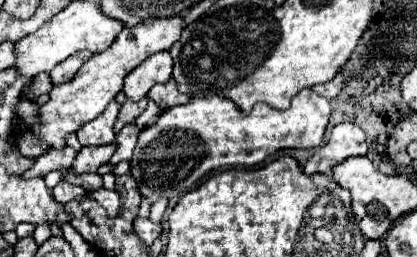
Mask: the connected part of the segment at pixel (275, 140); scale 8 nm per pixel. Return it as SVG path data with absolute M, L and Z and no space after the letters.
M303 89L293 97L293 103L289 109L279 111L265 103L257 103L249 115L243 115L233 101L221 99L221 97L209 97L201 99L195 97L187 105L177 105L171 109L165 109L159 117L159 121L151 127L145 127L139 135L137 147L131 157L131 171L129 175L137 181L141 197L145 197L149 203L155 203L159 197L181 197L187 191L191 191L201 177L205 177L209 171L219 167L253 167L263 163L271 153L281 149L313 149L319 147L327 129L331 113L331 103L317 95L311 89Z

